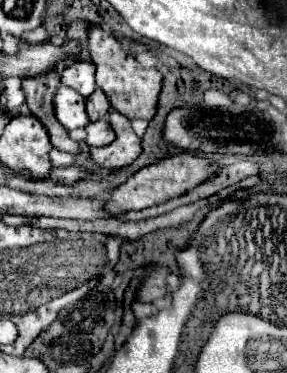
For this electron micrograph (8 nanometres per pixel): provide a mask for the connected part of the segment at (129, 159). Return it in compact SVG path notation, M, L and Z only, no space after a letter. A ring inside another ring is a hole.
M110 109L110 121L116 131L116 139L108 147L100 147L100 149L90 147L90 159L96 165L114 171L132 165L142 153L142 145L140 145L140 137L132 131L130 121L124 115Z

